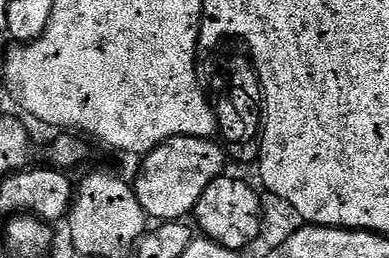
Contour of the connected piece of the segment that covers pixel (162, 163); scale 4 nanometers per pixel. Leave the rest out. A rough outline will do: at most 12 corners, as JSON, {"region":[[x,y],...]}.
{"region":[[210,138],[145,153],[132,187],[151,221],[178,222],[225,171]]}

